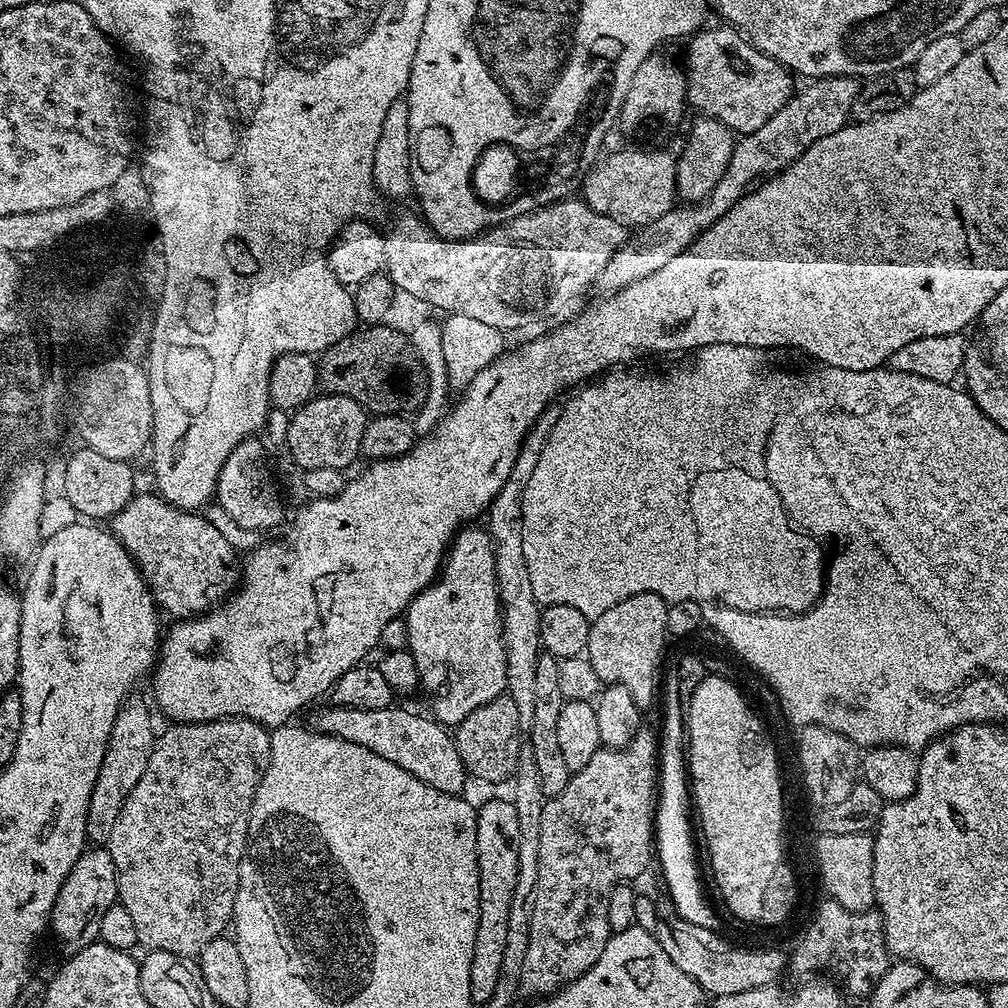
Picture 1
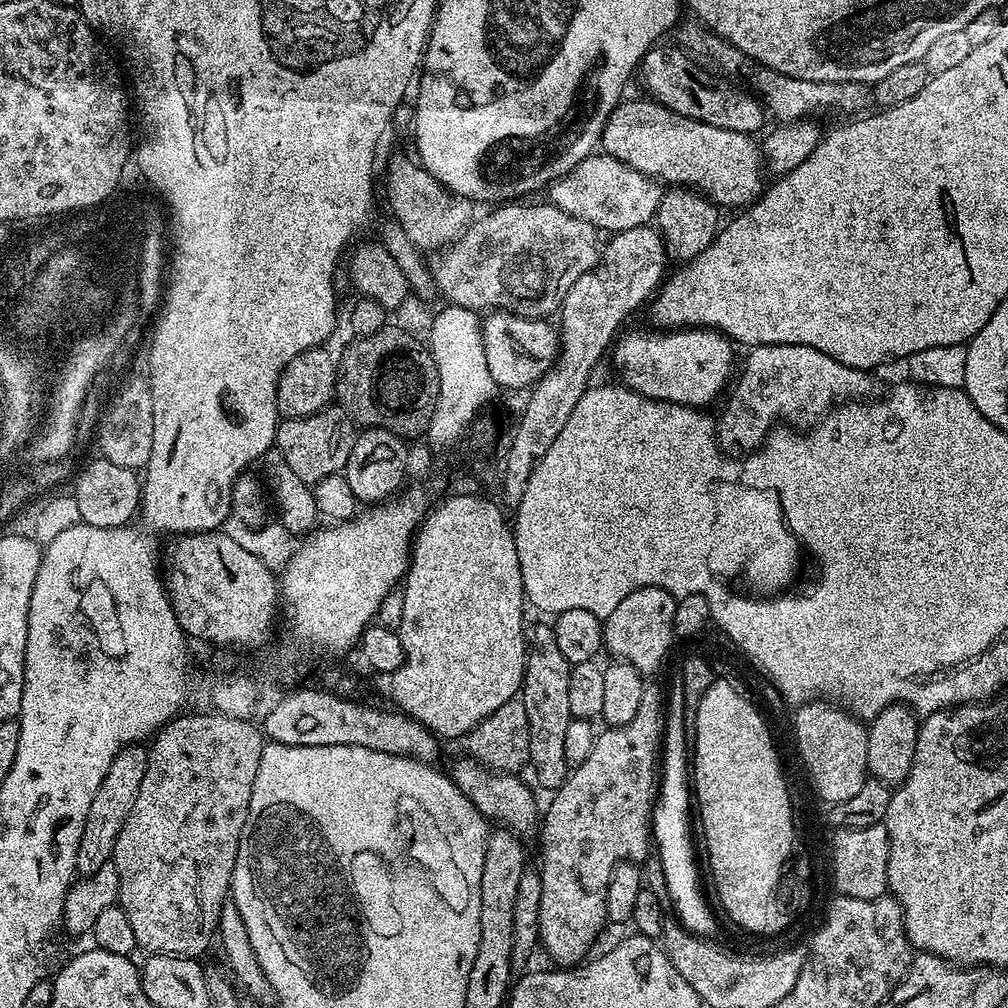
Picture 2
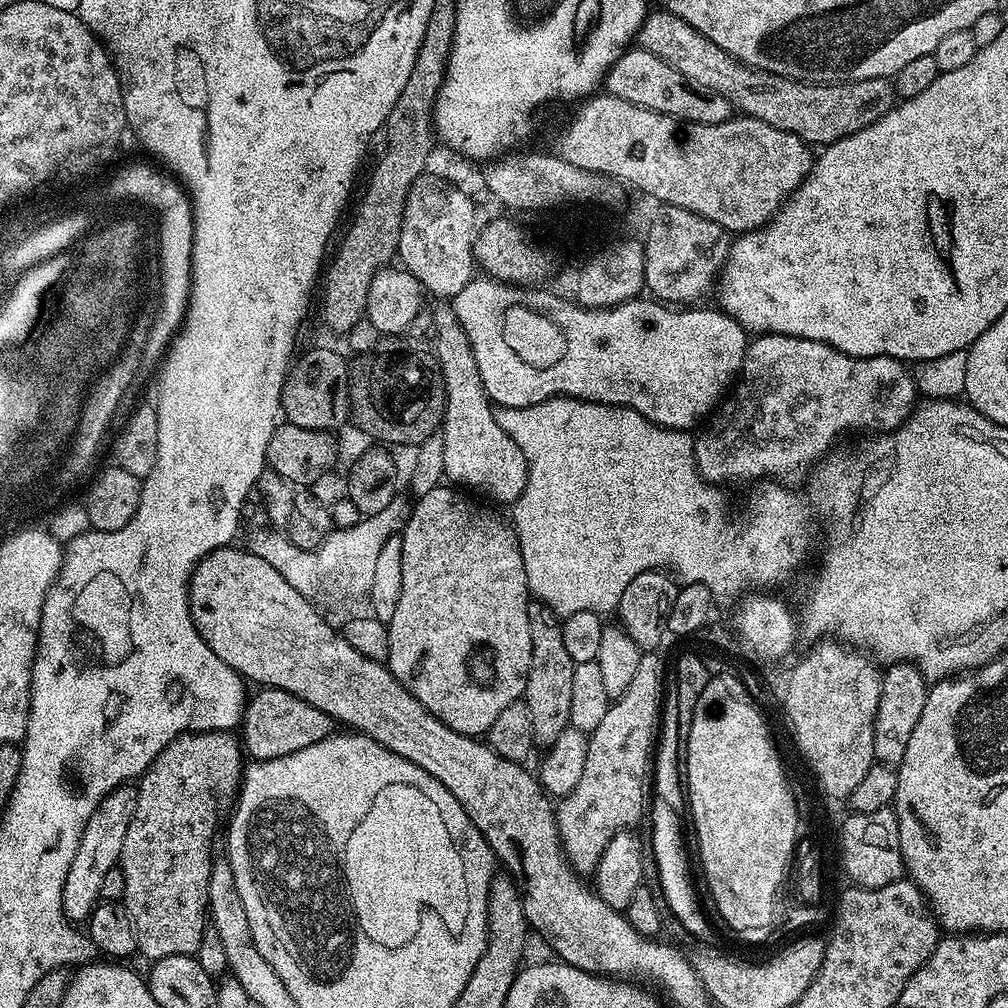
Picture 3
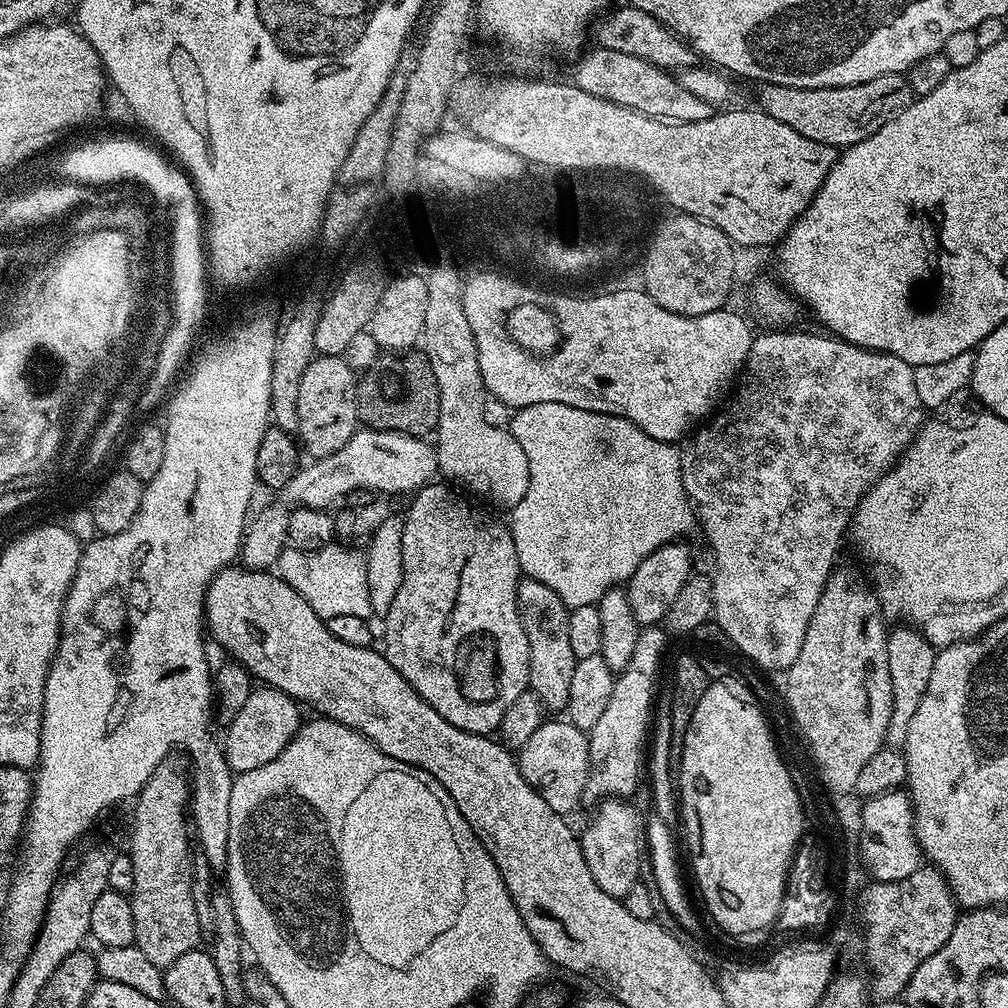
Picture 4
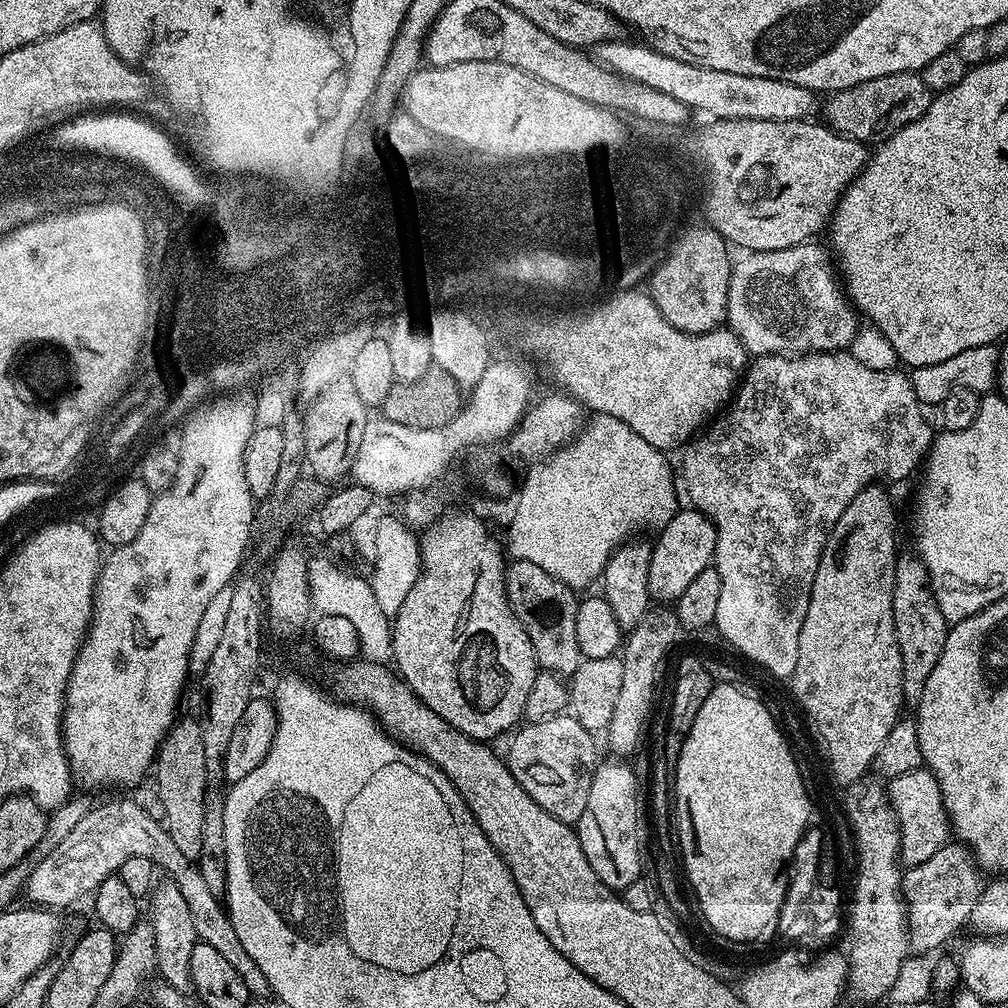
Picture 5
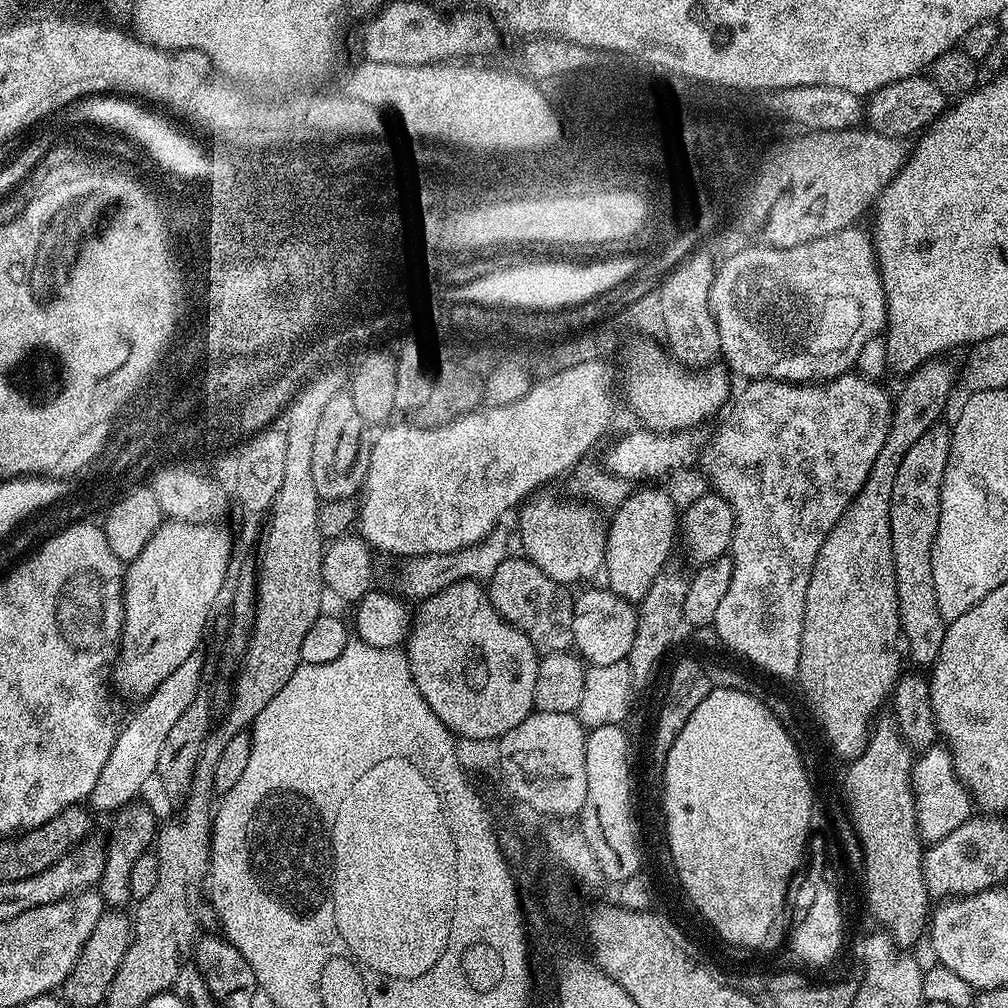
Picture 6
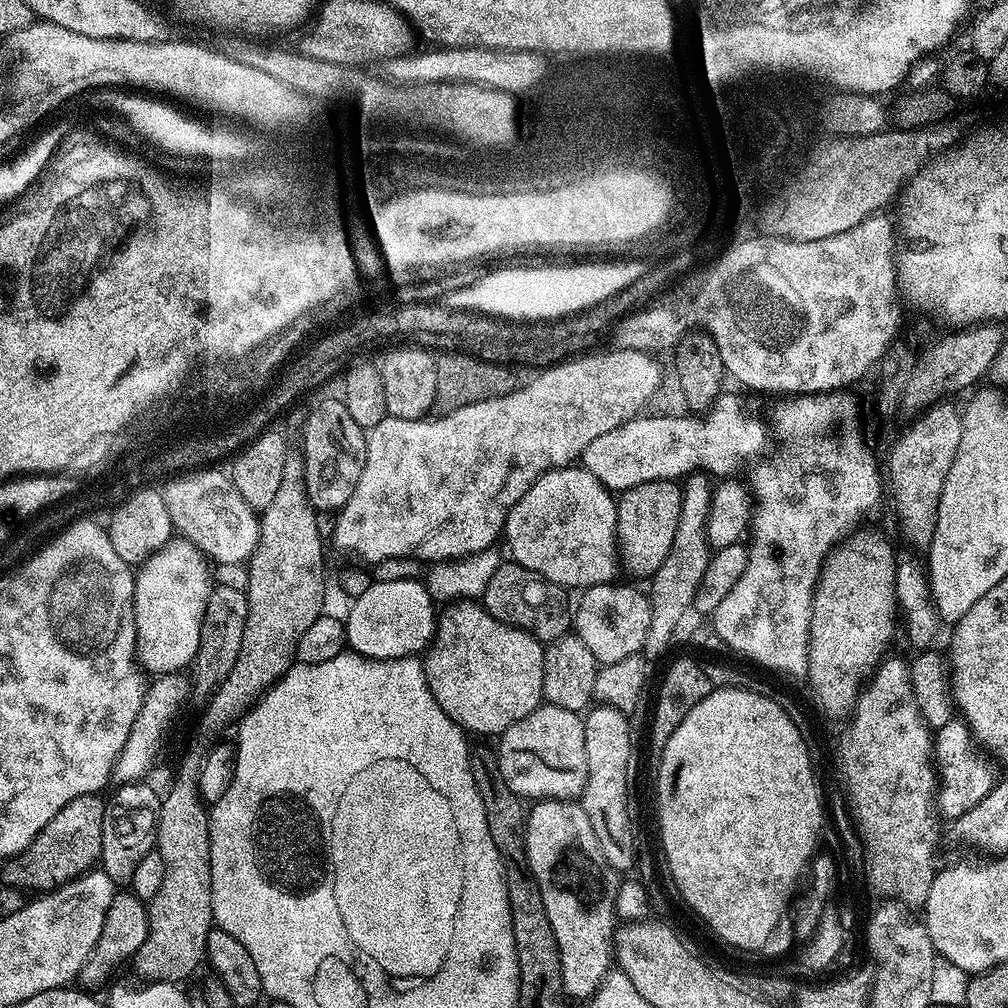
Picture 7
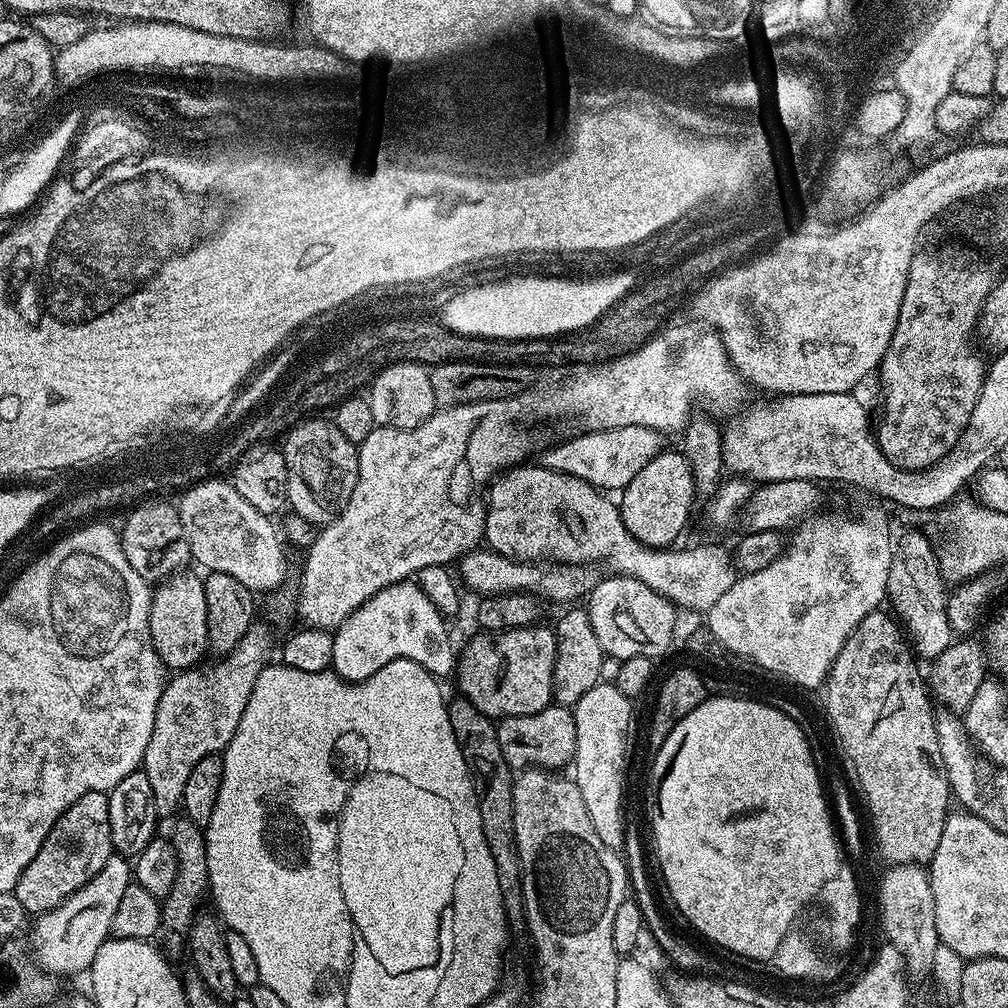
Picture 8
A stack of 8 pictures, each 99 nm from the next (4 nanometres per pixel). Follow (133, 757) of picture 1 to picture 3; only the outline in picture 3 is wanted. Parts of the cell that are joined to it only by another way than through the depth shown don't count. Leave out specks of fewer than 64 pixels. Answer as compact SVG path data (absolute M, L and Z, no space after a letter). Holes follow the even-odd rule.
M121 786L105 794L94 814L90 814L90 822L86 822L80 839L78 854L74 854L74 862L70 862L66 886L62 886L62 910L65 920L84 922L92 915L92 909L96 907L104 891L106 874L110 874L110 870L119 865L122 842L126 842L126 830L130 830L135 809L136 788Z

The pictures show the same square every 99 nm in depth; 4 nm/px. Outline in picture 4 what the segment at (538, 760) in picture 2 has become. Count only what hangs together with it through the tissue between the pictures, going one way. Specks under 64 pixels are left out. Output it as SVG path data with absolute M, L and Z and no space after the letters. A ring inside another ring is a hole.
M521 579L518 586L518 610L530 646L528 688L535 692L541 705L549 713L560 714L567 709L570 698L570 681L577 659L570 646L569 608L544 582ZM552 711L552 712L551 712Z

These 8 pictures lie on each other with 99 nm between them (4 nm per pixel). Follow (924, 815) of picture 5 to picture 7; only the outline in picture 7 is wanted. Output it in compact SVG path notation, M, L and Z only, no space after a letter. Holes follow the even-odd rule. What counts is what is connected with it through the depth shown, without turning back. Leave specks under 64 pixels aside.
M954 718L946 726L935 729L934 760L938 765L938 812L941 817L949 816L955 822L966 810L978 806L986 794L996 785L997 773L992 773L988 760L983 756L972 728L963 719Z

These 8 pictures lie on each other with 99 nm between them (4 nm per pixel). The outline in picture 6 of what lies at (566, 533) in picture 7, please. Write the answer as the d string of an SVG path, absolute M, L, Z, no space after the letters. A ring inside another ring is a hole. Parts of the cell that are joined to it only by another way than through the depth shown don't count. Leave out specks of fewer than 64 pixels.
M540 496L529 499L527 503L519 509L520 512L520 544L523 555L538 566L544 574L550 574L554 582L565 586L572 584L583 585L585 582L592 582L595 576L601 575L604 567L604 551L606 550L606 520L601 509L591 502L579 502L575 504L572 500L563 500L560 496Z

